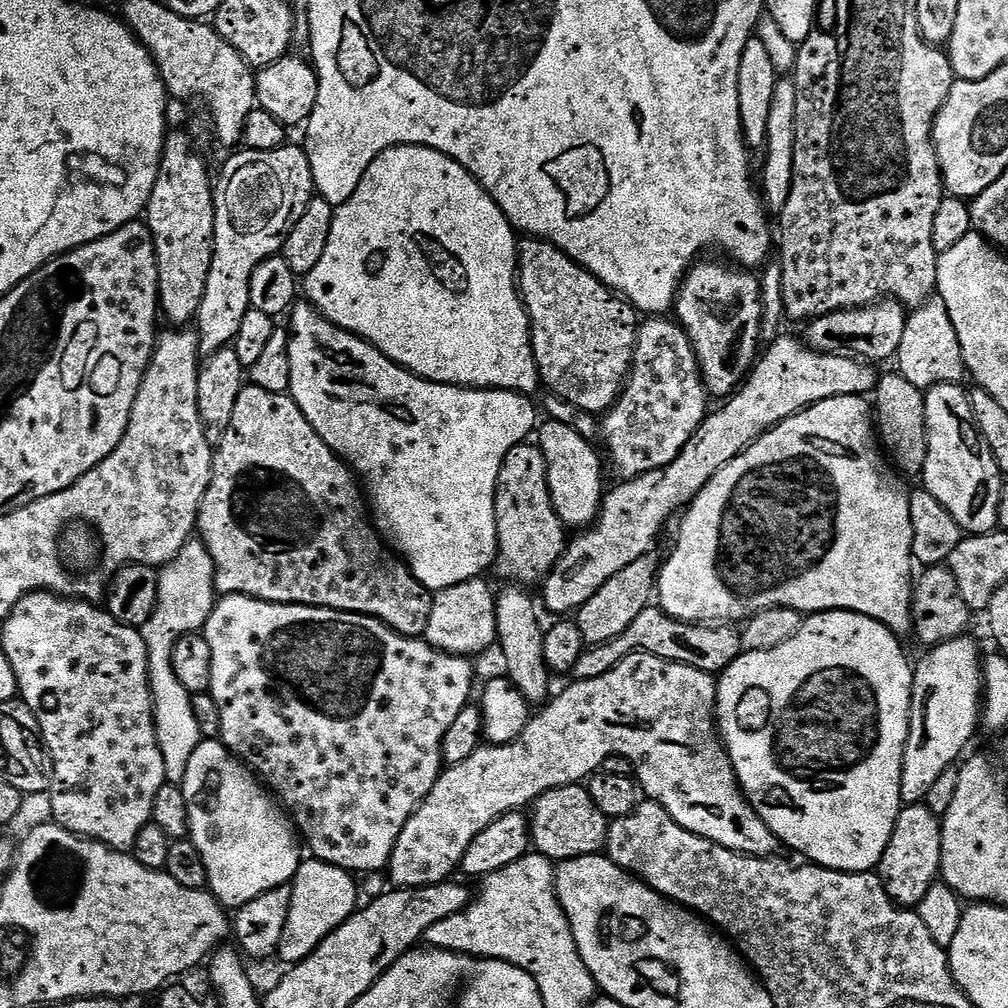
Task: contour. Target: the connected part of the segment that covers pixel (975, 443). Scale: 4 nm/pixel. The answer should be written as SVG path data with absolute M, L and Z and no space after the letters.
M959 383L934 385L925 395L928 453L922 473L923 491L934 494L958 522L961 533L981 536L997 531L1000 519L1000 490L1002 473L988 443L976 428L970 410L968 392Z

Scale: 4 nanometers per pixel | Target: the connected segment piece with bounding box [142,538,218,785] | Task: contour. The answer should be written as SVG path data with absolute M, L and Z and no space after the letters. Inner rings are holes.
M193 538L170 563L159 569L159 573L156 609L142 631L148 651L148 681L152 687L156 737L162 750L162 762L166 762L166 781L183 785L186 766L190 766L190 757L200 745L202 737L192 709L193 693L188 692L186 686L182 686L182 682L178 682L174 675L172 655L180 637L199 633L210 618L218 599L216 567L203 540Z

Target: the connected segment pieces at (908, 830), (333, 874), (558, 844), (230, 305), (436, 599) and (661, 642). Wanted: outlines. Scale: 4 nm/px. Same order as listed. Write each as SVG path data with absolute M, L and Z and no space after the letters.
M923 802L901 807L894 834L878 865L880 881L884 883L886 894L890 894L895 904L909 910L915 909L922 902L922 898L926 898L926 890L930 890L930 886L937 883L942 850L941 823L941 817L933 814Z
M308 858L301 863L296 877L290 882L290 914L286 917L286 930L282 930L278 953L278 960L284 966L301 964L319 944L330 938L330 934L334 934L334 930L338 930L338 926L342 926L342 922L346 922L357 912L356 880L353 873L330 862Z
M583 783L543 792L530 808L530 844L540 855L553 862L594 856L605 851L609 819L598 810Z
M285 146L269 152L236 150L224 164L220 180L215 181L216 217L214 218L214 242L212 243L212 265L210 278L206 278L206 294L202 294L202 306L194 321L195 331L200 337L200 355L207 358L218 350L229 347L235 341L242 327L242 318L246 318L250 302L250 278L254 270L264 260L283 253L284 243L294 230L298 218L306 214L306 206L314 198L312 171L308 154L303 147Z
M477 578L458 582L458 586L443 588L432 598L430 622L426 622L423 639L432 648L451 656L476 658L479 652L497 643L496 596L487 579Z
M649 606L642 610L642 614L638 614L638 618L634 618L634 622L630 622L630 626L626 626L626 630L622 630L622 634L618 634L618 638L605 644L585 647L582 658L578 658L578 662L572 668L571 679L577 681L598 678L637 650L713 674L725 672L742 651L739 631L731 623L676 620L673 616L667 616L663 608Z

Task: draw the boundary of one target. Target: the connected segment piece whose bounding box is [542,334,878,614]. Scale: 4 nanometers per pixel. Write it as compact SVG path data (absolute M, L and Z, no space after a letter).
M777 335L757 359L748 379L723 401L720 409L709 411L700 423L700 429L690 442L670 462L670 466L659 468L650 474L635 476L632 480L617 483L617 488L605 491L598 519L581 536L567 541L562 558L552 567L552 573L542 582L544 604L556 614L572 614L618 570L626 570L630 562L649 555L656 535L664 523L681 509L692 503L696 495L705 488L735 456L742 454L760 436L764 436L791 416L823 400L839 396L867 397L875 389L878 372L871 363L854 356L835 356L829 352L818 352L803 339Z

